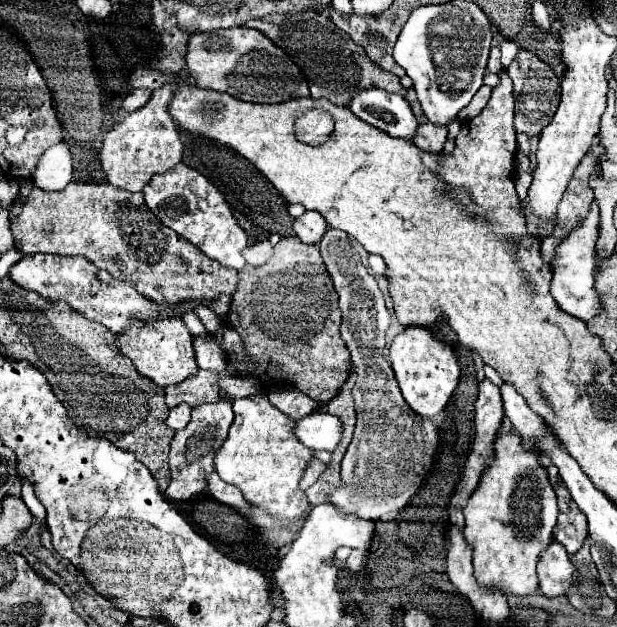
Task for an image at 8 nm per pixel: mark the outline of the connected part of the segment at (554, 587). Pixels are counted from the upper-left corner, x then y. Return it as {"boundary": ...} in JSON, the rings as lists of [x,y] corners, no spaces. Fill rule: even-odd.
{"boundary":[[[550,542],[538,560],[538,584],[542,594],[550,598],[566,594],[570,588],[570,576],[572,562],[568,552],[558,542]]]}

